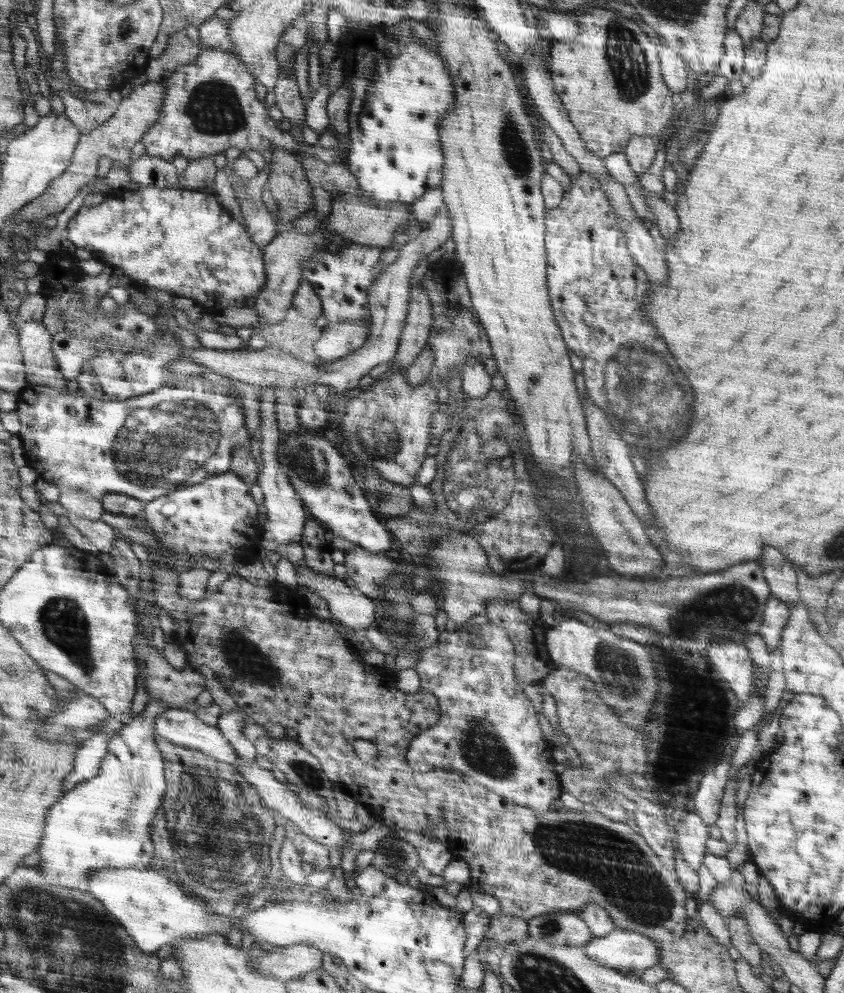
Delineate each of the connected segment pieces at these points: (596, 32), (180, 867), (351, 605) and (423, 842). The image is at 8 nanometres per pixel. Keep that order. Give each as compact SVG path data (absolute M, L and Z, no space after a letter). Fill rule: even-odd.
M586 8L582 16L576 15L579 22L579 35L570 42L570 46L554 46L548 56L548 70L553 82L553 89L563 102L569 119L585 142L586 148L602 159L609 154L622 152L632 137L651 136L658 138L674 110L672 92L660 76L658 50L656 44L634 24L632 19L624 18L616 11Z
M160 734L157 735L157 741L166 759L169 789L164 807L170 820L176 871L181 880L198 896L212 902L212 906L216 906L216 911L222 912L228 918L238 915L239 912L236 910L238 900L260 892L270 872L266 844L272 842L272 830L274 830L272 808L260 804L259 794L251 789L251 785L233 764L218 760L201 750L174 744Z
M305 563L296 566L298 587L322 596L338 622L360 633L375 626L378 618L375 615L376 604L369 596L362 594L355 586L346 585L343 579L330 578Z
M390 827L390 834L413 845L419 854L421 866L433 874L441 875L454 858L449 851L450 844L445 839L432 841L421 832L397 827Z

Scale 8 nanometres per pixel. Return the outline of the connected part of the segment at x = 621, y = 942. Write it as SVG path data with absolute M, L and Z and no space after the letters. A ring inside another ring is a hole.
M616 927L606 936L593 937L593 939L588 942L588 944L585 944L585 946L582 946L582 948L585 950L585 953L596 962L619 971L632 970L639 974L644 969L656 966L660 961L658 945L650 937L644 936L644 934L636 931Z

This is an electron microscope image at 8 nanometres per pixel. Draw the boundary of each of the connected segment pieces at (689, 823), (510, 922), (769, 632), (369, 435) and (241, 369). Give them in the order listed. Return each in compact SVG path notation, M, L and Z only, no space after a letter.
M690 811L682 823L676 825L674 843L682 853L683 859L698 870L706 852L706 840L710 837L710 825L707 825L698 811Z
M502 911L492 914L490 917L490 930L488 934L493 938L493 942L497 943L499 950L504 948L510 941L522 940L528 937L527 922L514 918L515 916L508 916Z
M770 595L765 604L762 624L759 626L759 633L766 643L766 648L774 652L781 643L781 637L790 618L791 606L780 601L777 596Z
M392 369L385 373L381 378L376 379L371 386L362 388L360 395L352 399L350 398L346 404L346 410L340 414L341 423L339 426L341 431L340 433L345 438L345 444L348 445L348 448L350 451L352 451L352 454L356 456L354 459L356 464L359 463L363 467L372 466L372 468L376 468L376 470L378 470L382 478L396 484L404 485L405 487L414 486L414 476L418 474L418 470L420 470L420 466L422 466L422 462L424 462L424 458L426 458L426 448L430 446L430 418L432 418L432 414L438 410L438 398L436 398L438 394L436 394L436 390L432 388L432 385L429 383L429 381L423 382L420 386L417 387L410 387L406 377L407 375L403 370Z
M441 208L432 221L421 231L414 240L408 240L400 250L400 257L385 267L383 274L373 280L373 285L368 291L368 312L371 313L371 324L366 344L355 352L342 359L327 364L312 365L294 356L279 350L277 347L266 346L261 350L250 351L247 349L209 349L204 346L198 348L182 348L182 356L191 358L203 364L210 371L219 373L233 380L253 384L258 387L273 386L286 387L292 390L295 386L313 384L315 386L328 385L333 392L346 393L359 386L360 379L369 373L374 366L382 362L391 362L395 356L402 329L409 310L411 288L410 278L418 262L435 252L451 238L453 230L446 208Z

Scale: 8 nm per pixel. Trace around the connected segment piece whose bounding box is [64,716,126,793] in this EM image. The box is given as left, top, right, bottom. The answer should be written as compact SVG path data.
M110 716L99 733L84 741L84 746L77 752L76 772L66 782L65 793L72 792L73 788L84 783L84 781L98 777L102 773L104 760L110 754L111 738L114 738L125 725L123 720Z

